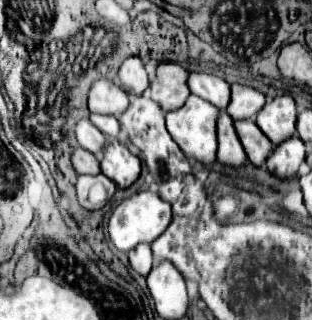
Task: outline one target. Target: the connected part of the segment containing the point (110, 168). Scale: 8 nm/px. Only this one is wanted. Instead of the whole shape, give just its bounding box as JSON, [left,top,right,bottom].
[101,140,141,188]

